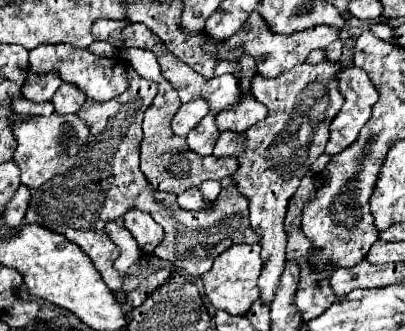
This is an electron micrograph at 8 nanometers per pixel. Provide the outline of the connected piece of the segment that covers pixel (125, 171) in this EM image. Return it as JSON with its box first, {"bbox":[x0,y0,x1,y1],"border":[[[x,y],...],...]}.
{"bbox":[25,69,259,291],"border":[[[133,69],[129,71],[129,87],[119,97],[95,103],[87,101],[77,115],[91,127],[91,137],[85,157],[79,165],[71,167],[65,175],[57,175],[47,181],[41,189],[33,191],[25,223],[37,223],[51,231],[65,235],[77,243],[83,253],[93,261],[101,273],[105,285],[113,291],[121,285],[121,273],[113,269],[113,261],[119,255],[115,245],[105,232],[105,223],[125,215],[129,209],[141,209],[153,215],[153,219],[165,229],[165,239],[157,245],[155,255],[173,263],[189,275],[203,275],[211,269],[213,259],[233,243],[259,243],[257,233],[249,225],[249,201],[239,195],[231,177],[221,181],[219,213],[213,223],[213,213],[185,211],[177,205],[173,193],[159,193],[151,189],[149,181],[139,169],[139,145],[141,145],[141,121],[145,109],[151,105],[157,93],[157,83],[139,77]]]}

